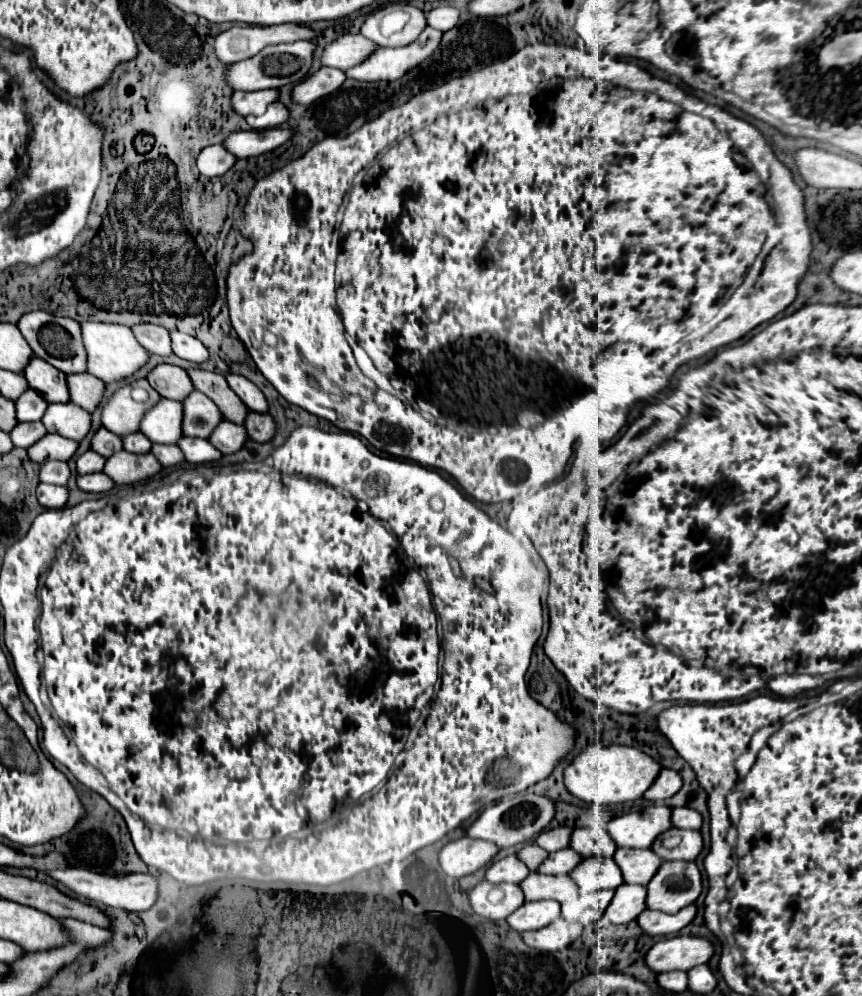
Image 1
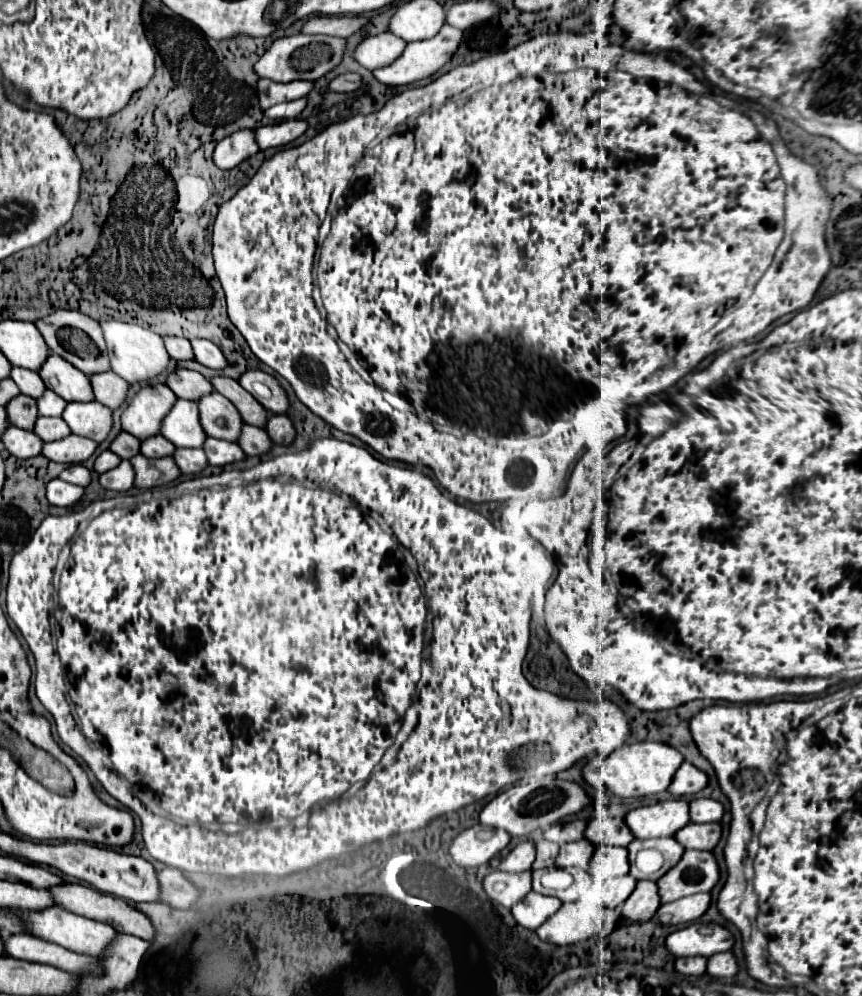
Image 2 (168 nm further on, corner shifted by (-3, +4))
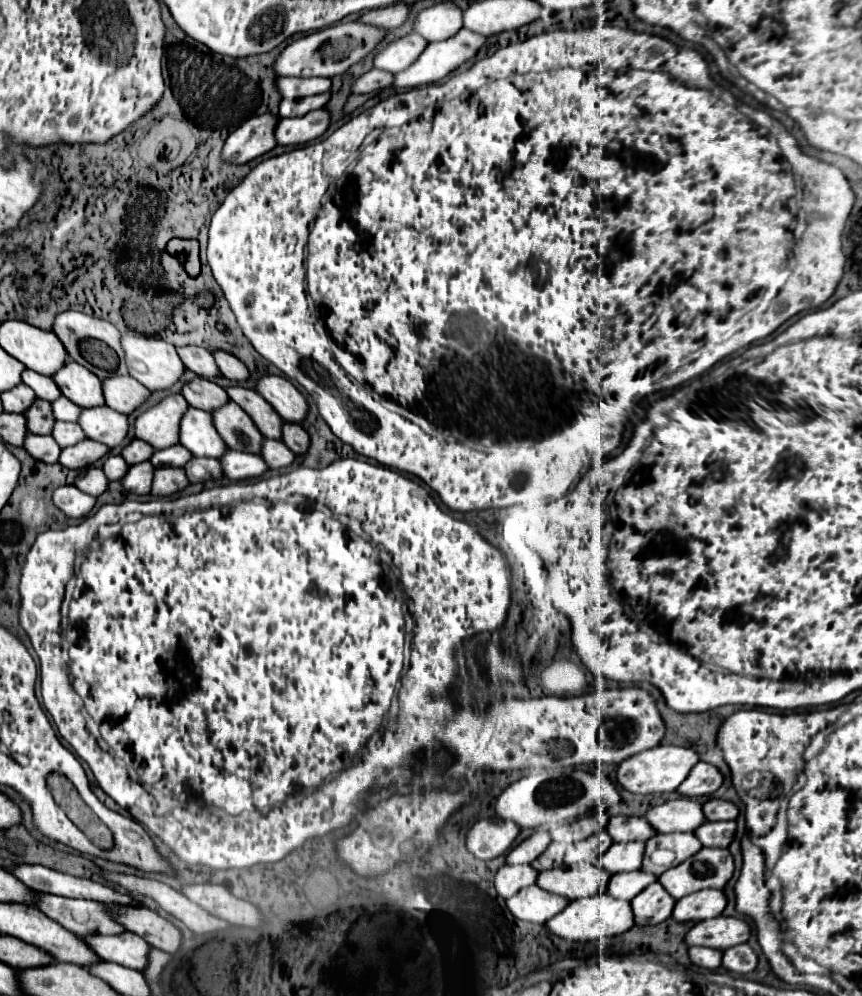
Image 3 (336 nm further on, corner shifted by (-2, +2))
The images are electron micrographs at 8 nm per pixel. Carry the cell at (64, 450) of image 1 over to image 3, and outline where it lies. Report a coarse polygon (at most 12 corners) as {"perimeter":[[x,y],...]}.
{"perimeter":[[92,441],[62,449],[60,465],[84,469],[94,465],[110,447]]}

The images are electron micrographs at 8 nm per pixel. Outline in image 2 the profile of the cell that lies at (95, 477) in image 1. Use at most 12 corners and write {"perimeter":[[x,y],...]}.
{"perimeter":[[121,461],[115,469],[99,475],[101,487],[129,491],[135,471]]}

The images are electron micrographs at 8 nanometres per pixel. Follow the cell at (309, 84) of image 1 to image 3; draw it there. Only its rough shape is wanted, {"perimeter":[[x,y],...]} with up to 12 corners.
{"perimeter":[[372,69],[354,81],[352,93],[392,87],[394,75]]}

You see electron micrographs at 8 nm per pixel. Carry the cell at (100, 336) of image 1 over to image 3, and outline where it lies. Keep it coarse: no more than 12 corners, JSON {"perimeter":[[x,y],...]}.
{"perimeter":[[124,331],[130,375],[150,391],[186,371],[176,347]]}

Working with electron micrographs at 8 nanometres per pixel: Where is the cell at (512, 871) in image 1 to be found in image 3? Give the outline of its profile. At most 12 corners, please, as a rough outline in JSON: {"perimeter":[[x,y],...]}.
{"perimeter":[[538,829],[508,853],[508,863],[532,863],[550,845]]}

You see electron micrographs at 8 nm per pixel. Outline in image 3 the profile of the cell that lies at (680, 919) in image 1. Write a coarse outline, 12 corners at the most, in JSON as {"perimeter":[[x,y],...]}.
{"perimeter":[[702,889],[676,901],[672,919],[704,921],[726,907],[722,889]]}

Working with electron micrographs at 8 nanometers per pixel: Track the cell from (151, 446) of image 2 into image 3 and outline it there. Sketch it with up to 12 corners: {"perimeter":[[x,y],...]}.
{"perimeter":[[182,445],[156,451],[150,463],[158,467],[184,467],[190,453]]}

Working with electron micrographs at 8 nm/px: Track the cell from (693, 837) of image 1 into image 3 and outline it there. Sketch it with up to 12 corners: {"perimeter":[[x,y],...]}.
{"perimeter":[[706,821],[694,833],[704,847],[728,847],[736,821]]}

